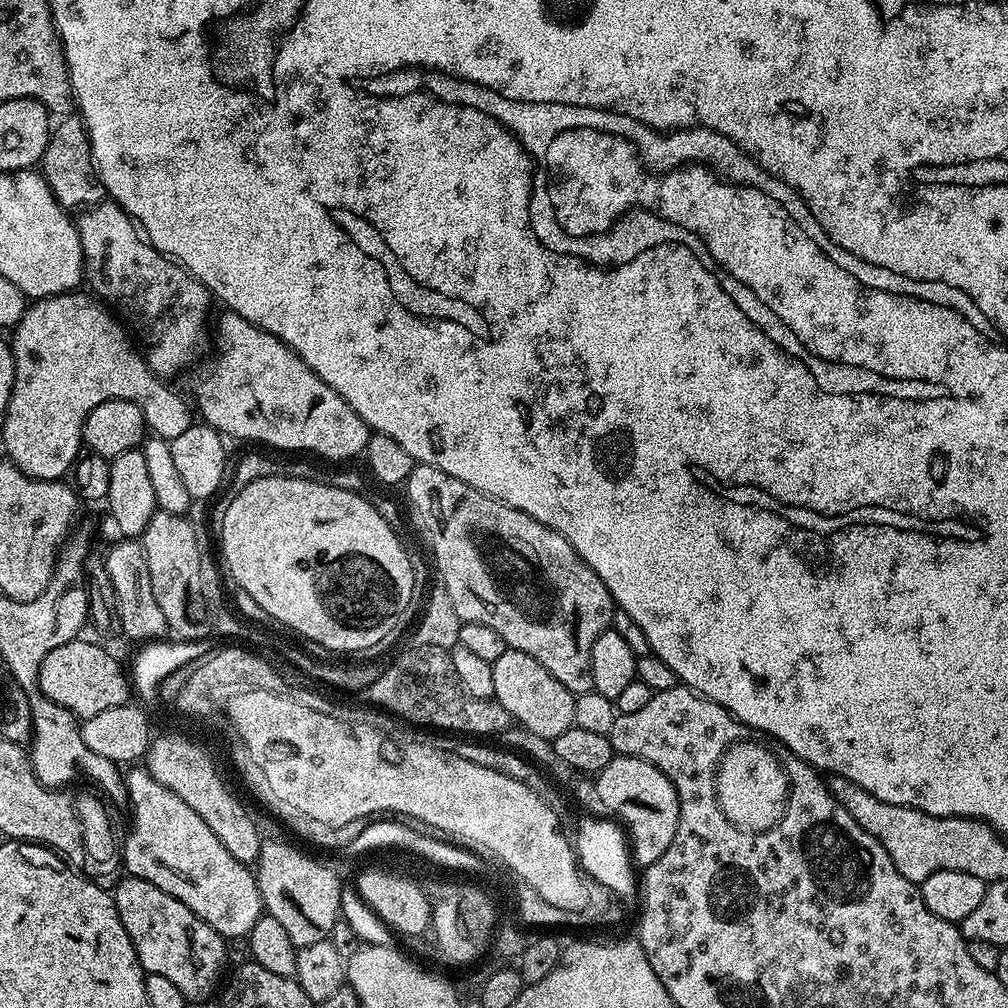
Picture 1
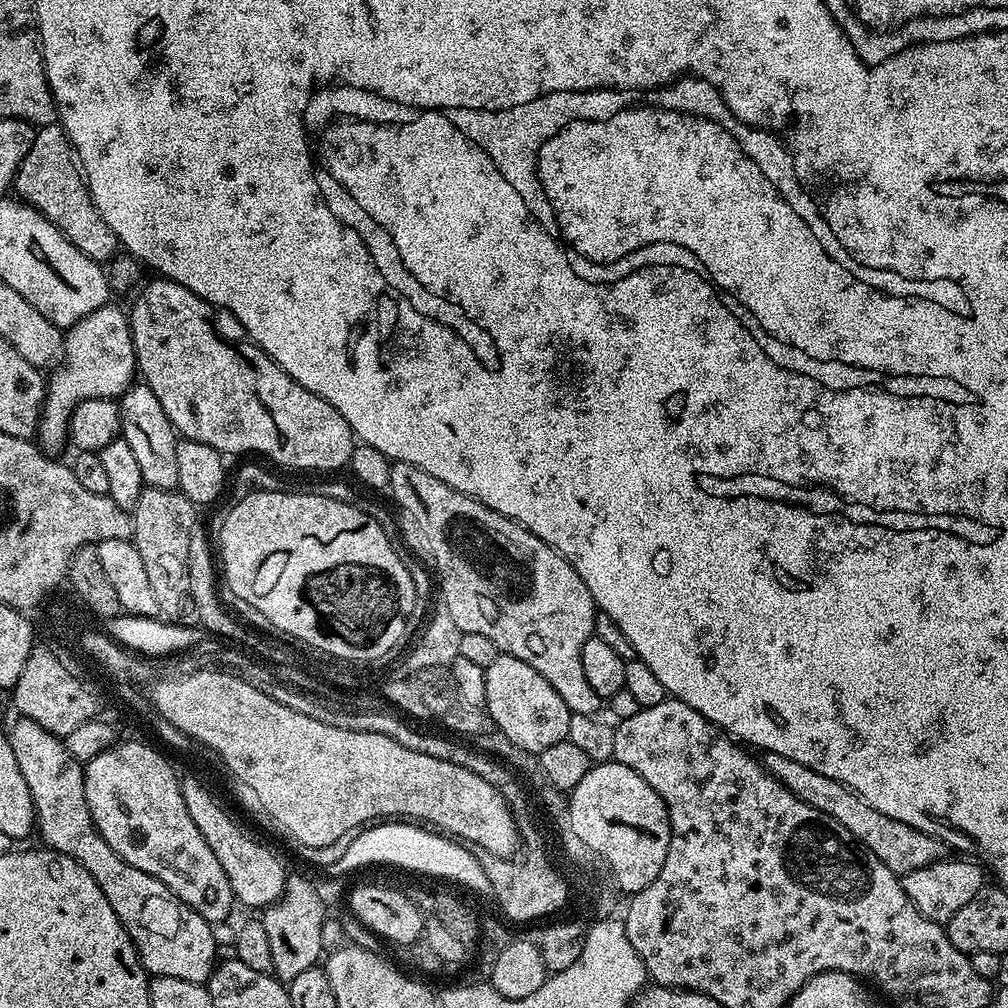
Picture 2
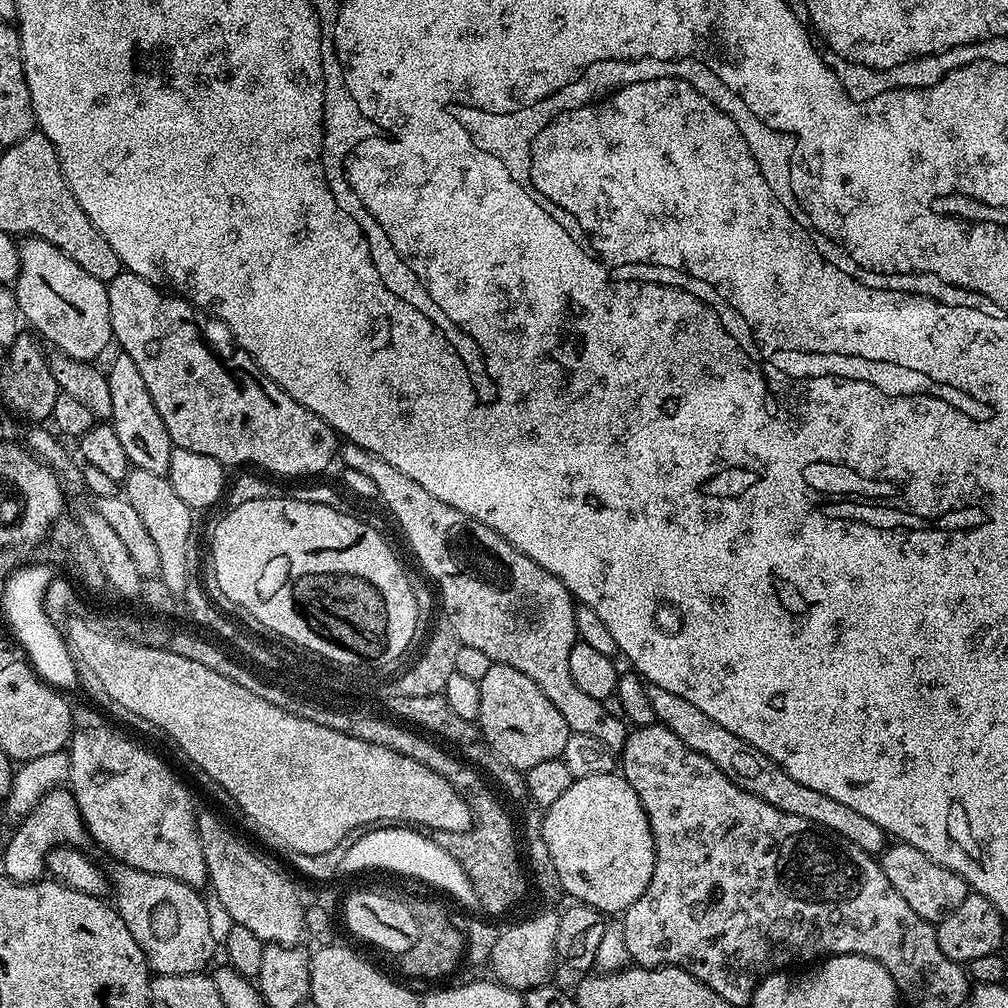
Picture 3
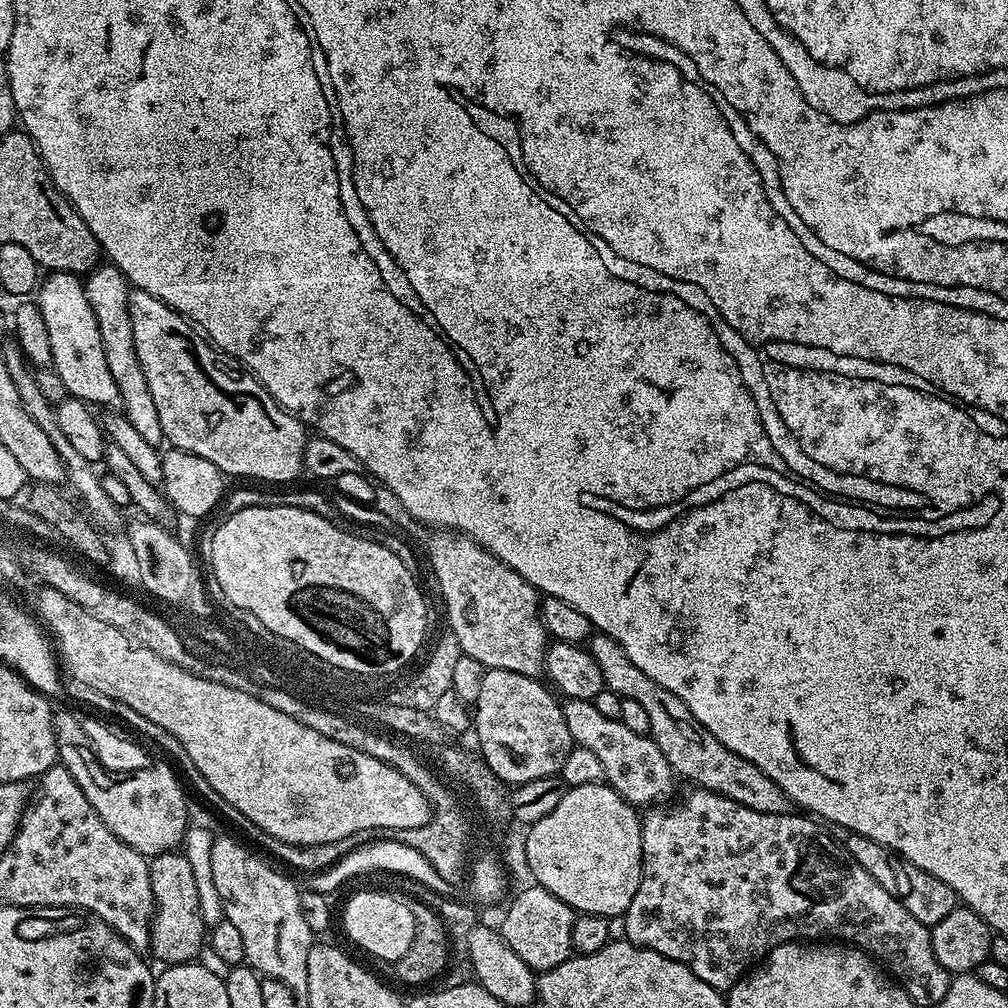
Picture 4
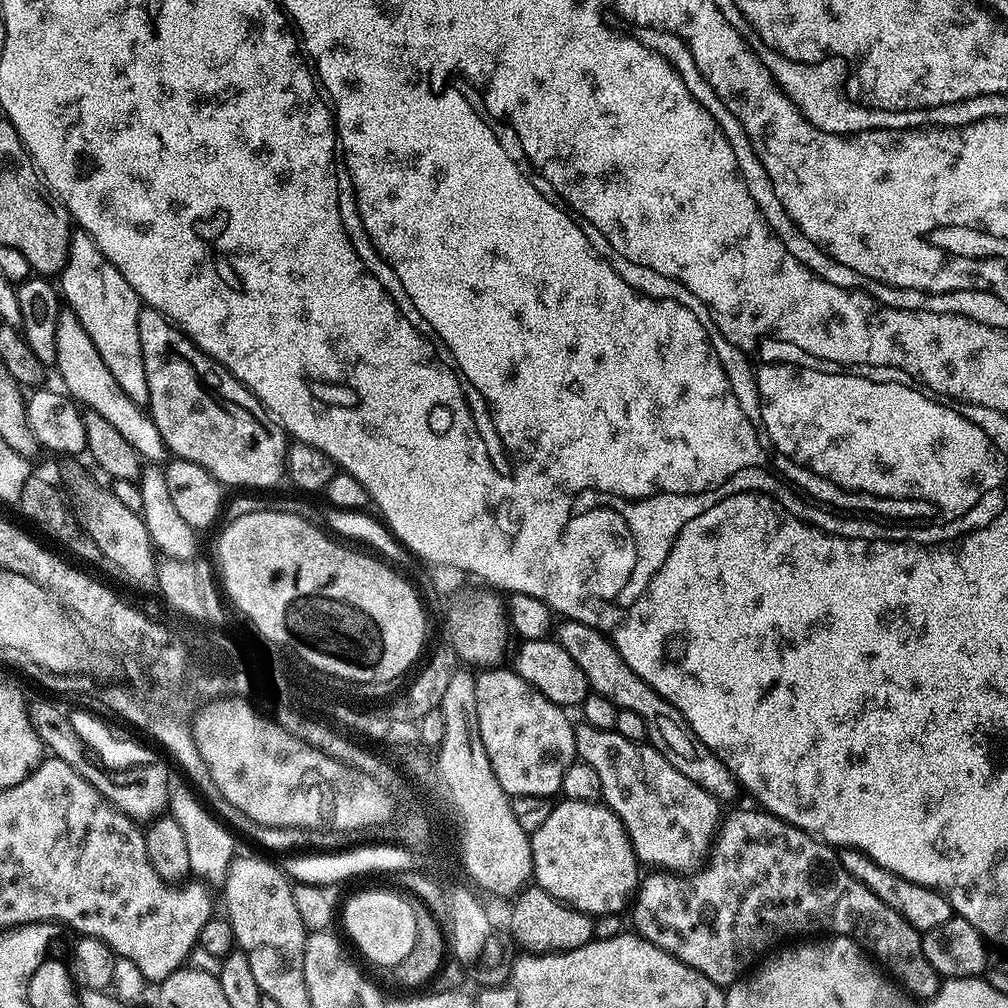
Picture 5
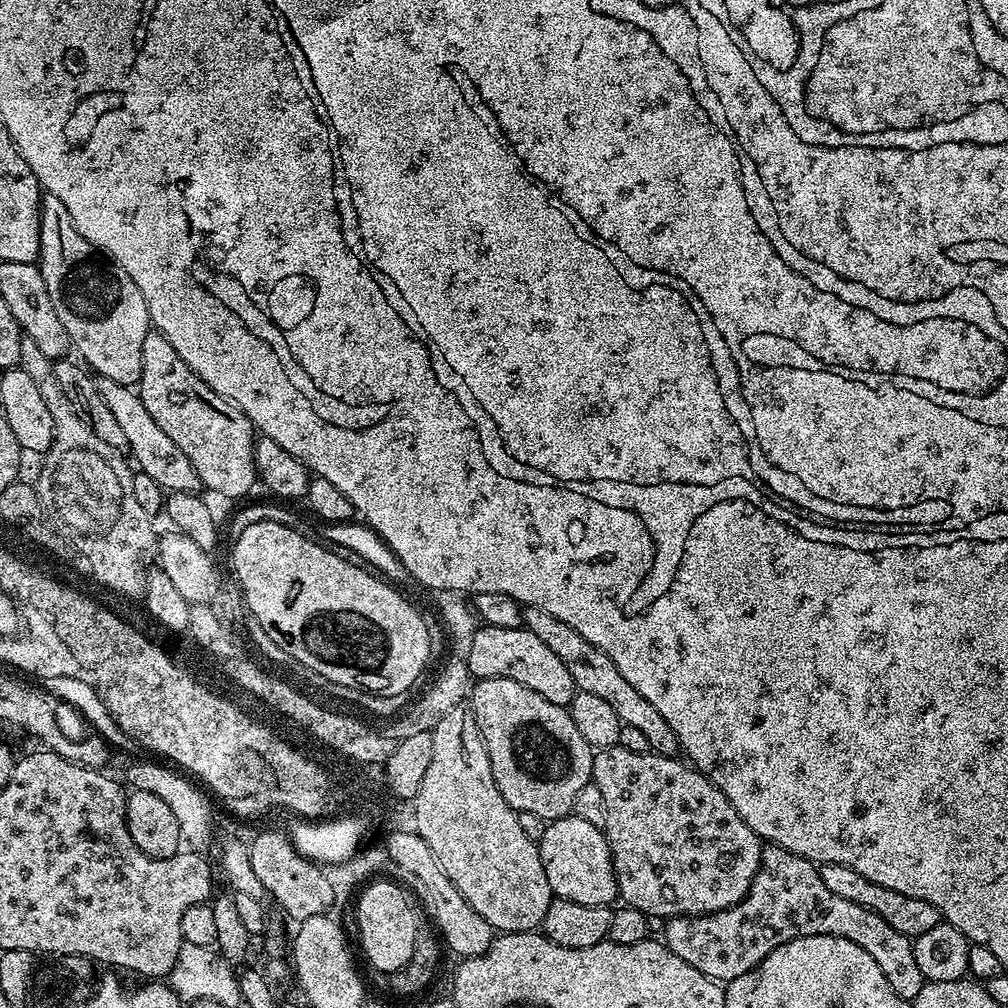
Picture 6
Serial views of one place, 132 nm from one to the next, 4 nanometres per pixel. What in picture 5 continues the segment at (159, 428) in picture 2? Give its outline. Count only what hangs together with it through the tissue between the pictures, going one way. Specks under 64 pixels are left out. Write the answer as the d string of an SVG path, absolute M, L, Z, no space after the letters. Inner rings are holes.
M83 230L72 233L68 257L63 270L58 273L58 291L67 311L73 312L78 322L82 322L82 330L90 334L98 354L102 354L102 362L106 362L110 374L114 374L118 386L130 394L135 404L147 405L150 385L146 382L142 342L138 338L138 318L142 307L140 295Z

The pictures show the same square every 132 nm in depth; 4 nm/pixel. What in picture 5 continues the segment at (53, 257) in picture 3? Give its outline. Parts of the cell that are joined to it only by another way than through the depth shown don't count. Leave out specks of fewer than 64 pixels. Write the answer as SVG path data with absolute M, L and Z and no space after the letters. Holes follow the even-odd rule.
M61 311L58 342L58 354L54 368L55 371L60 371L60 380L64 383L63 391L71 396L77 405L102 414L102 418L112 423L117 428L118 434L122 434L122 438L126 438L126 442L130 442L130 446L138 450L141 461L167 461L170 453L168 447L164 445L162 434L158 434L158 426L154 426L151 415L141 405L135 404L130 394L122 390L122 386L118 386L106 362L102 362L102 354L98 354L98 349L94 347L90 334L82 330L82 322L78 322L73 312Z

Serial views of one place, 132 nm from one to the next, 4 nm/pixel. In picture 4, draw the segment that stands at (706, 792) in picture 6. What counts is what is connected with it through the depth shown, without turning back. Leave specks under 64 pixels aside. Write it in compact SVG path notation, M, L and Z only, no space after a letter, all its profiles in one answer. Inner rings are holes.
M565 699L562 707L573 745L591 750L599 758L606 783L626 803L633 806L656 806L659 800L671 794L674 773L651 735L634 734L634 730L629 730L621 720L606 718L606 714L601 714L596 703L591 700Z

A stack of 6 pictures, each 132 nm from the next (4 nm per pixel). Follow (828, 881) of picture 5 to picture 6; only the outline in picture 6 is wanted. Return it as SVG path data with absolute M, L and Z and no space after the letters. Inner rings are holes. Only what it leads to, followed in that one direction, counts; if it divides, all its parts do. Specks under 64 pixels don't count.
M768 846L761 851L760 868L750 890L734 906L704 916L673 916L665 924L668 925L662 940L670 951L717 982L733 980L757 968L779 944L800 936L841 936L862 946L862 950L878 962L898 998L915 1001L918 990L926 983L922 970L918 970L914 962L909 937L898 934L894 926L858 906L858 902L830 894L830 890L822 886L819 867L785 848Z

